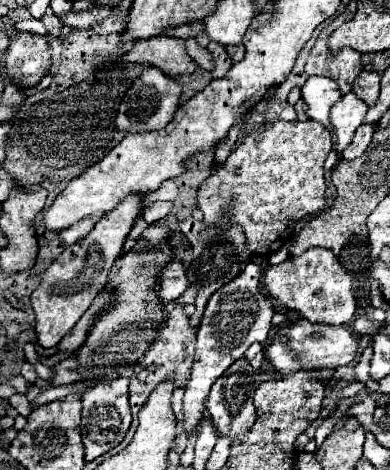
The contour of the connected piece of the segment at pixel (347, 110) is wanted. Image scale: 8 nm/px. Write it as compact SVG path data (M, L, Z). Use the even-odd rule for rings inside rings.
M348 92L342 96L332 108L330 108L330 124L334 128L336 136L336 146L334 150L342 154L342 150L350 144L356 128L362 124L364 114L368 110L368 104L362 102L356 94Z

